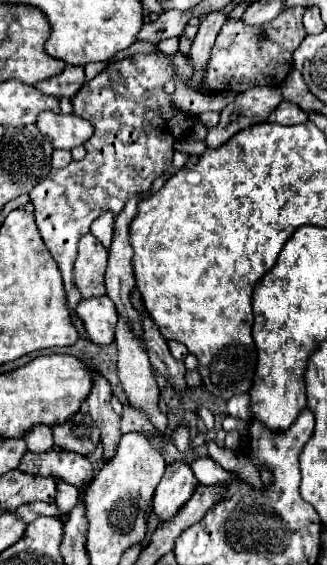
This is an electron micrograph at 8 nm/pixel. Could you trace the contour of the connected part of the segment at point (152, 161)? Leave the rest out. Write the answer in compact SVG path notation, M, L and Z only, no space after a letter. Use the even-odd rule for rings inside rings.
M159 48L151 54L135 54L125 60L111 62L105 72L85 82L85 88L81 88L81 92L77 92L71 100L73 114L93 124L93 136L83 144L87 156L79 162L73 160L65 168L51 168L49 174L29 190L29 202L35 208L35 222L63 274L67 308L81 338L87 338L87 332L83 320L75 312L81 302L81 294L73 280L77 242L89 232L95 218L105 212L117 216L131 196L149 190L153 180L171 166L177 138L189 136L197 118L175 108L171 94L165 92L165 84L173 78L173 74L177 74L181 82L189 84L193 72L189 56L183 56L181 52L165 54Z

